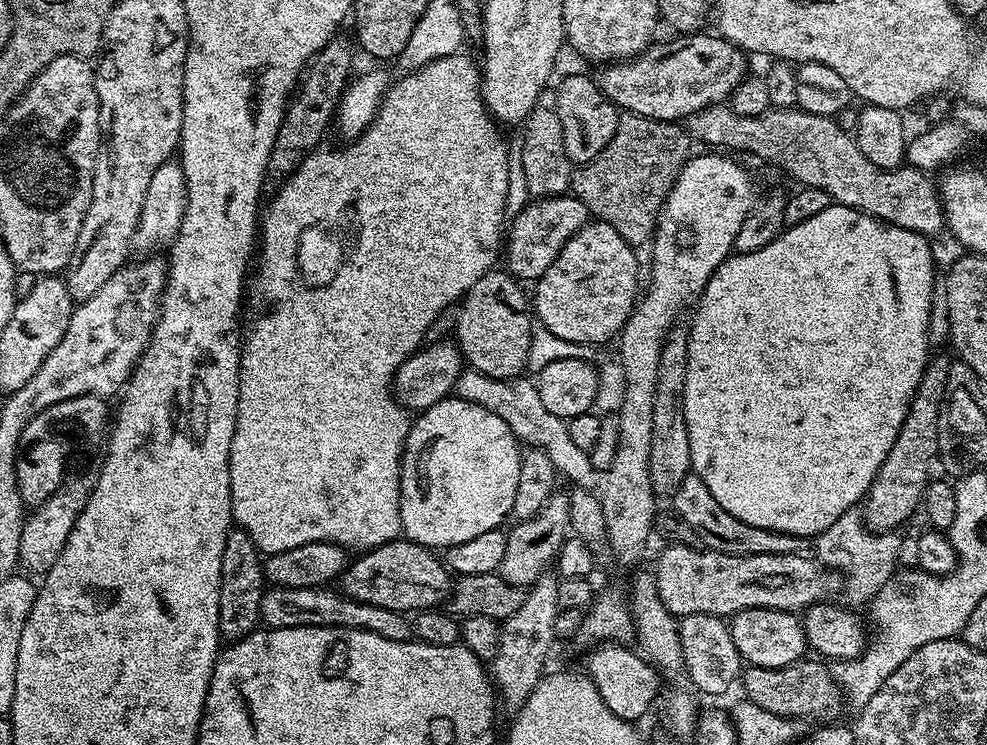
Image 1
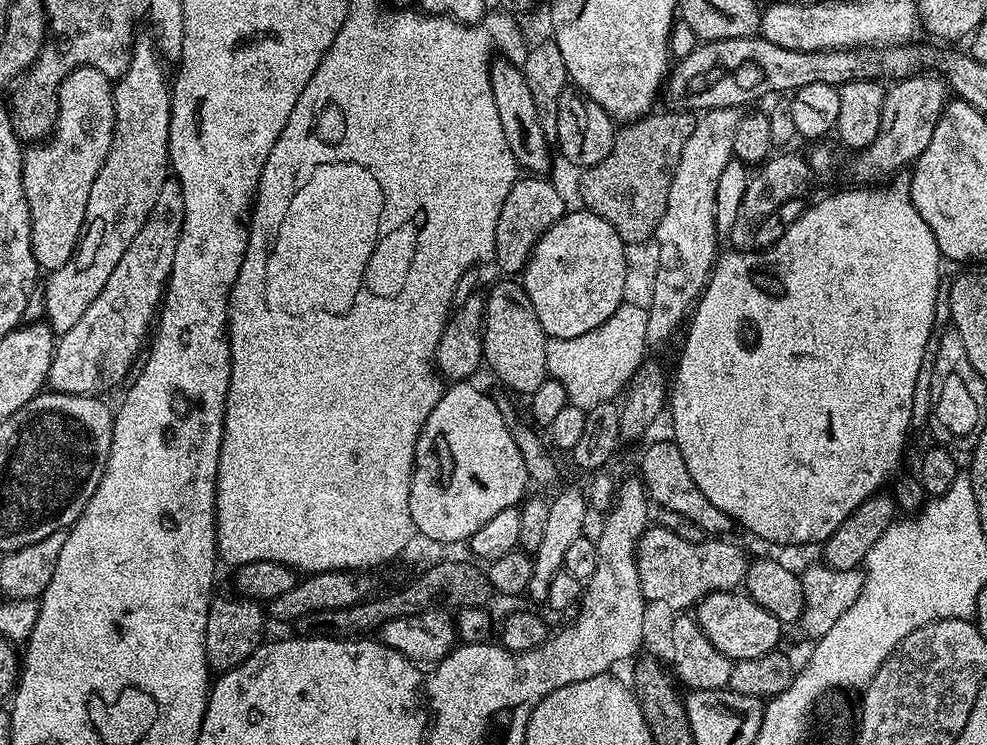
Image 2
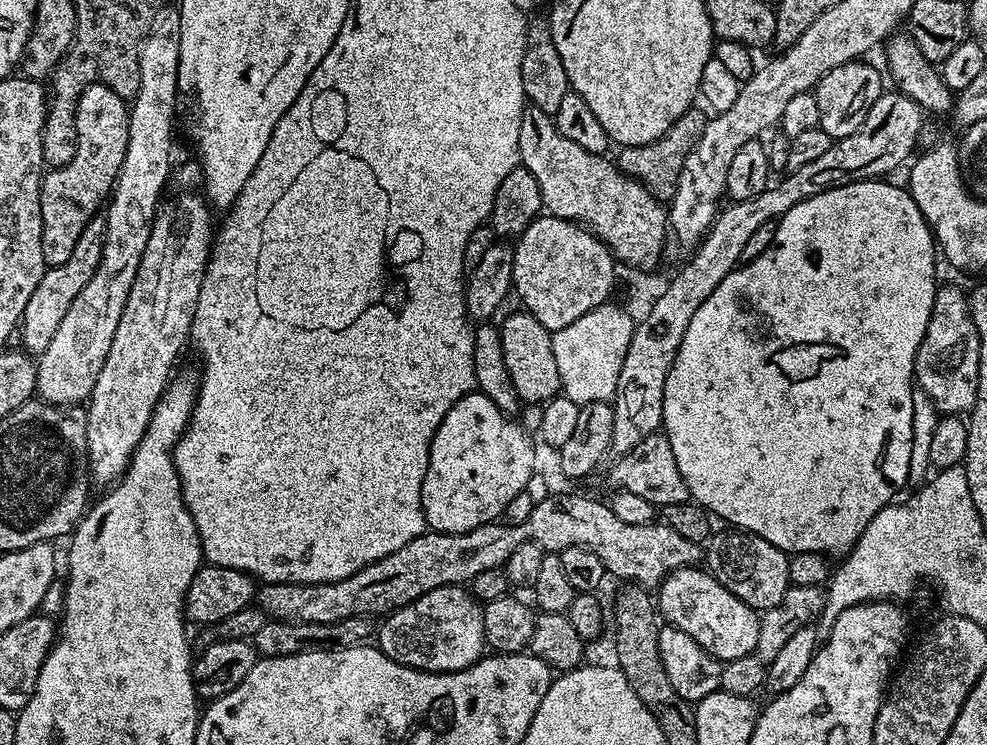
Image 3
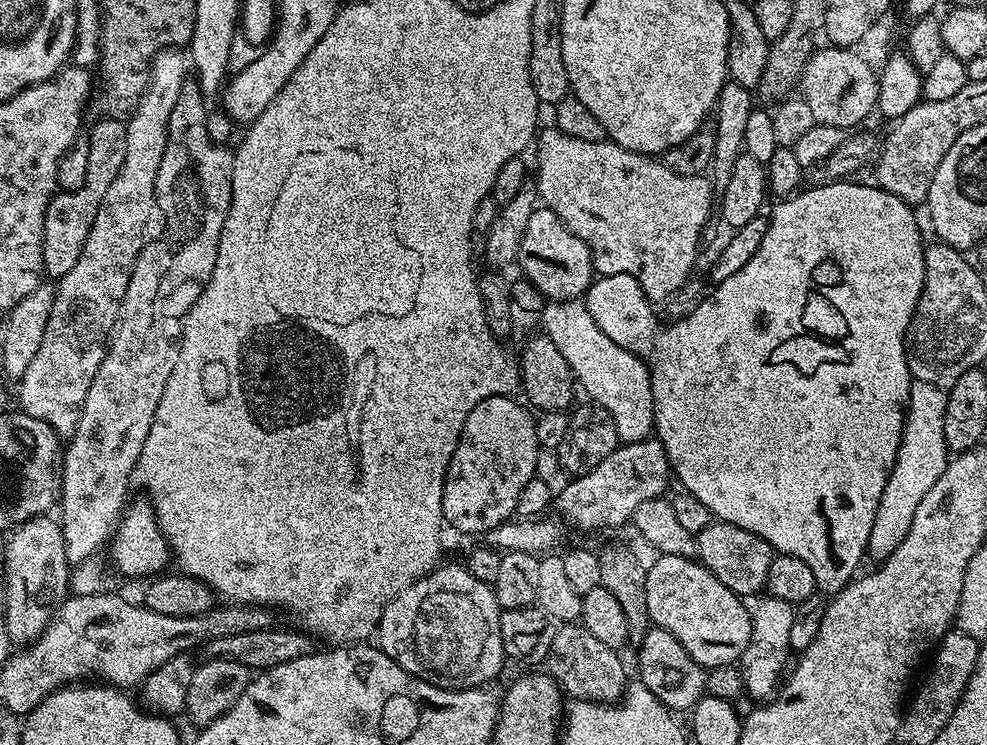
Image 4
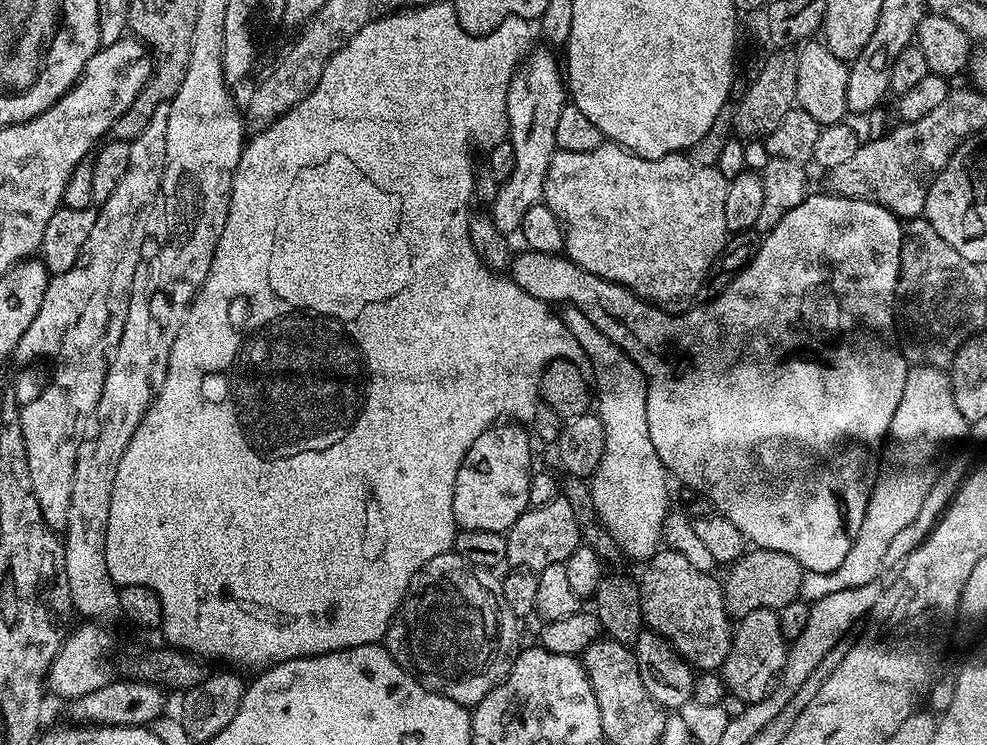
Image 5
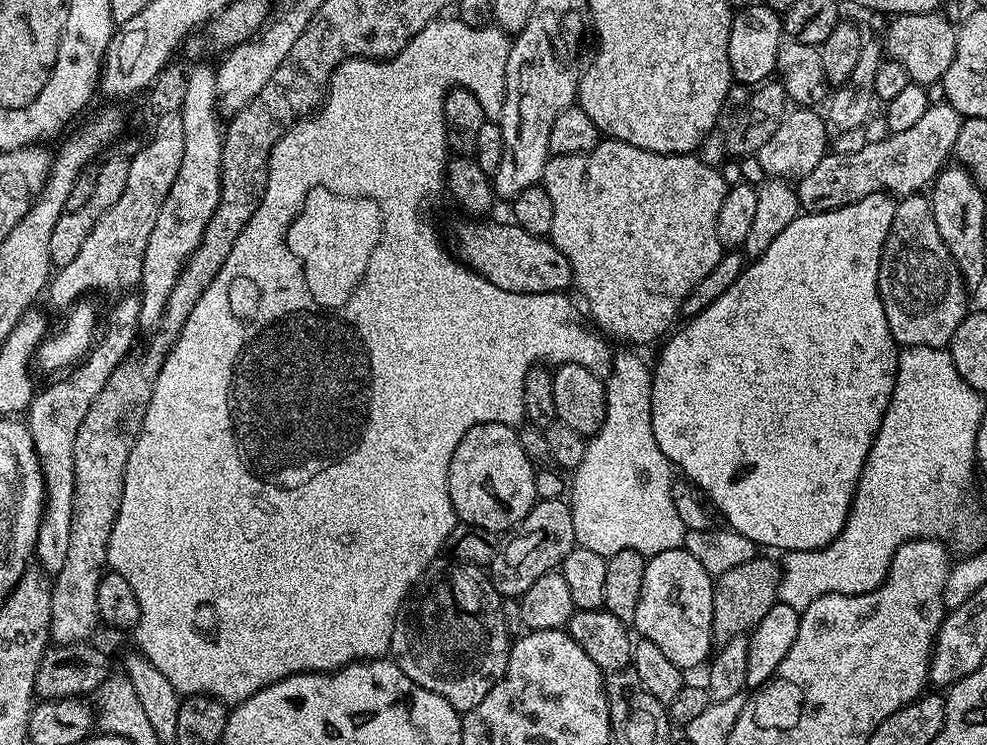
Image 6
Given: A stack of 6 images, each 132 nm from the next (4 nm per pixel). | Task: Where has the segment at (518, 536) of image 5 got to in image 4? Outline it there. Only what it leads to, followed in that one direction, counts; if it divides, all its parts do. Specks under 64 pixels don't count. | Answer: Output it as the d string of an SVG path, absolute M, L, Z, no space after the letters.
M649 438L633 444L620 444L612 451L610 458L598 462L594 470L584 476L569 479L569 484L561 492L559 489L555 493L554 508L555 511L560 511L559 519L567 527L569 524L572 528L616 528L619 524L627 525L631 521L632 512L642 506L642 502L661 499L667 493L664 491L668 488L668 480L670 481L670 469L666 450L660 440Z

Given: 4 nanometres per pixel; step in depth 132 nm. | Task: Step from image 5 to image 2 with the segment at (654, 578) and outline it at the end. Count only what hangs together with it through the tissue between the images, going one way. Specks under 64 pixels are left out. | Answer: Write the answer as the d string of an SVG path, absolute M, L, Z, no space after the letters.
M740 590L715 592L702 598L694 609L694 618L700 623L701 630L732 661L760 658L777 651L780 645L782 625L770 610L758 606L752 597Z

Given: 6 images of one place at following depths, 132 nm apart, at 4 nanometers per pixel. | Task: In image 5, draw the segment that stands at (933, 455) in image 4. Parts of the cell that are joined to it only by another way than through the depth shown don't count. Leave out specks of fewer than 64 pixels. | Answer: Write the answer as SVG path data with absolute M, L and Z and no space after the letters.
M925 364L909 367L906 390L902 390L902 402L898 402L898 410L894 410L888 427L888 440L891 443L886 448L886 463L870 494L866 518L862 518L862 530L858 530L858 538L854 540L854 546L850 546L850 554L846 554L838 570L805 572L800 591L801 601L815 602L826 598L826 594L838 594L838 590L850 590L866 586L866 582L874 582L884 567L884 555L890 542L894 542L894 534L906 530L906 526L918 518L922 502L926 502L926 494L931 490L934 479L928 459L936 444L963 441L969 428L969 421L962 418L962 413L955 405L949 373Z

